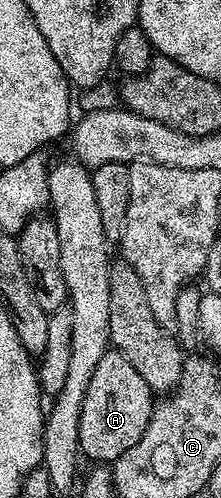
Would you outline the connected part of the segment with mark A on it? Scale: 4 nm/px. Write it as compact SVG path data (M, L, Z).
M109 349L103 360L99 360L91 384L87 384L87 396L83 396L83 412L79 416L80 453L94 458L92 461L97 464L113 463L127 448L139 444L139 436L147 432L154 405L154 391L135 372L135 364L119 351Z

